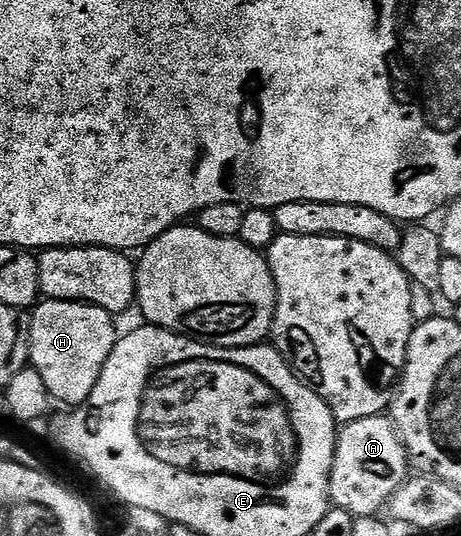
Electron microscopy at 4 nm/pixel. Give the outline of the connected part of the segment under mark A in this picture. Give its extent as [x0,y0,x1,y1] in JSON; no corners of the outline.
[331,415,409,518]

